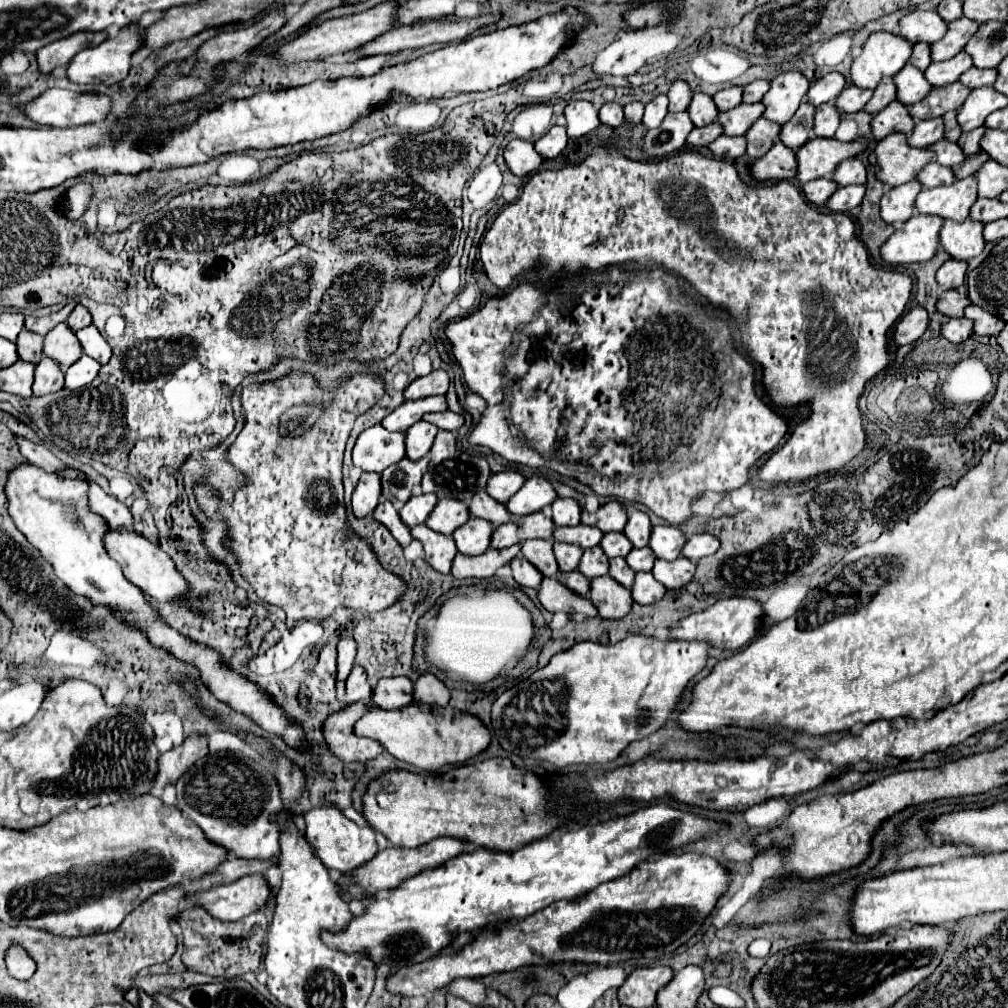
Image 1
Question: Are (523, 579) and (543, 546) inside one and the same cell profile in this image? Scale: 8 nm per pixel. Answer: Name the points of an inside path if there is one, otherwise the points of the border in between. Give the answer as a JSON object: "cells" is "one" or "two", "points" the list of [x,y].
{"cells":"two","points":[[521,553],[526,557],[526,560],[534,564],[534,566],[538,568],[538,570],[540,570],[540,572],[545,577]]}

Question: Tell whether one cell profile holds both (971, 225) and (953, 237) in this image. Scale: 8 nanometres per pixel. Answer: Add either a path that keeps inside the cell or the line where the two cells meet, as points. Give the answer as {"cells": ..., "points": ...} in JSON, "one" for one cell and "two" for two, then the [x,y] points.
{"cells":"one","points":[[962,231]]}

